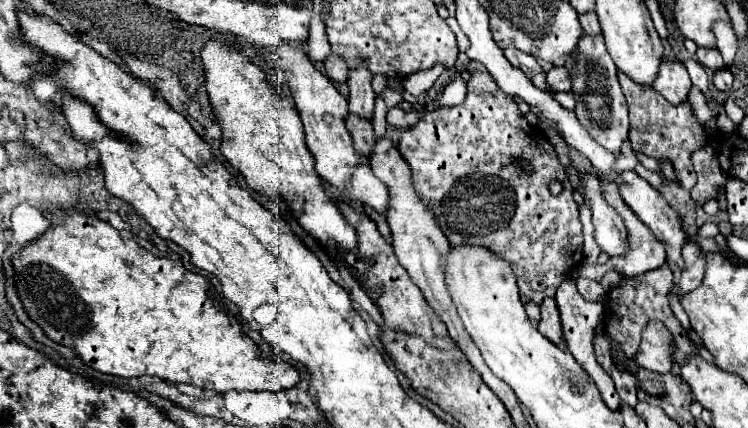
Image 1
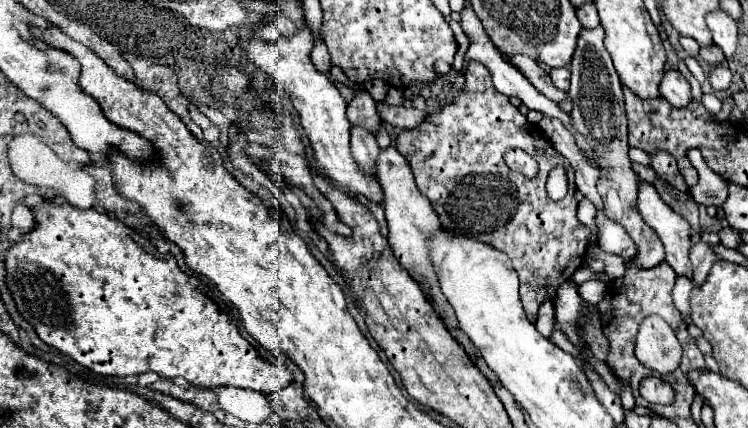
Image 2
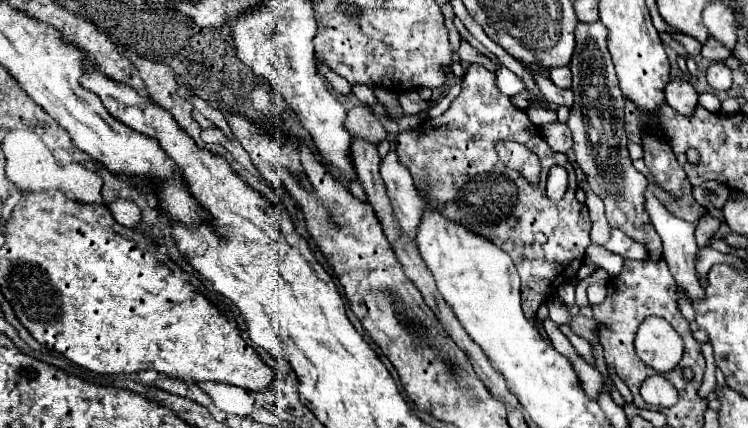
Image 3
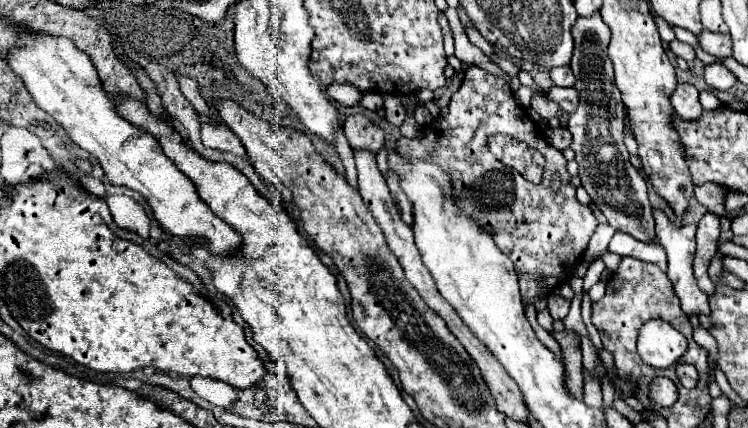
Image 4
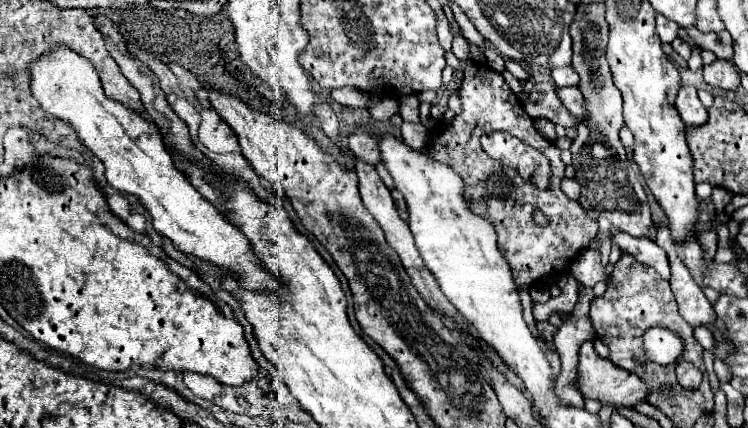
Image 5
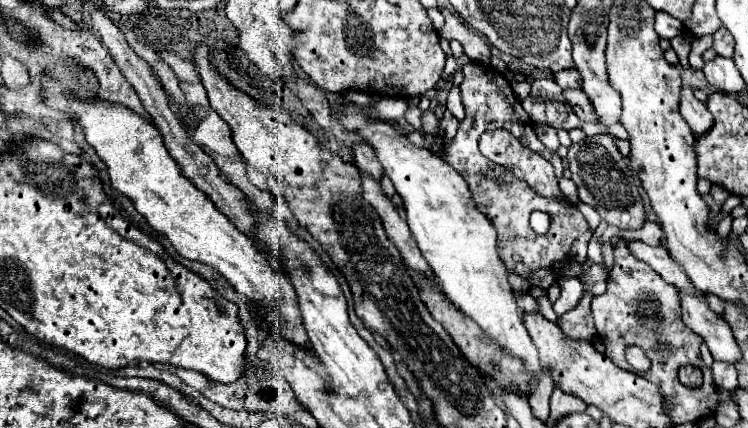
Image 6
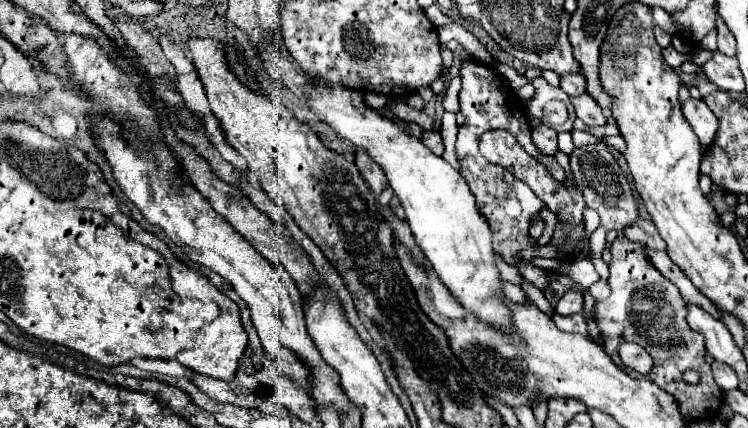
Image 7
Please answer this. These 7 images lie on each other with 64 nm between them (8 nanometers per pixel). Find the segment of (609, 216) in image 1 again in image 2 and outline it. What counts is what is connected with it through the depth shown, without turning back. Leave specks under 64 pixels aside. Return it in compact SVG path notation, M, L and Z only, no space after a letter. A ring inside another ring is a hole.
M604 210L596 212L596 226L598 226L598 246L604 252L622 256L624 260L636 254L636 246L632 244L628 232L624 232L624 228L618 222L610 220Z

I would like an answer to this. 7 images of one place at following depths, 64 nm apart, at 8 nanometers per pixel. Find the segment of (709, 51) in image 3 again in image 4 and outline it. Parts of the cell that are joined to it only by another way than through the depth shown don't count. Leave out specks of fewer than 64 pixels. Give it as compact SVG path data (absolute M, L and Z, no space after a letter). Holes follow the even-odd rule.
M704 30L704 32L698 36L698 42L700 42L700 48L702 48L704 52L712 54L712 56L718 58L718 60L732 56L732 40L730 40L730 36L714 34L714 32Z

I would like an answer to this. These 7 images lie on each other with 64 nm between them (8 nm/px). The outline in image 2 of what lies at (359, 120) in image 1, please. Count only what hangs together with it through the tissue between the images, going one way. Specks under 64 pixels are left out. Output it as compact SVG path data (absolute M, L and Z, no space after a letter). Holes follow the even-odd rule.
M354 124L350 128L350 140L352 140L354 160L360 162L360 168L364 168L364 172L374 174L374 162L376 162L376 156L380 152L374 134L368 132L366 128L360 128Z

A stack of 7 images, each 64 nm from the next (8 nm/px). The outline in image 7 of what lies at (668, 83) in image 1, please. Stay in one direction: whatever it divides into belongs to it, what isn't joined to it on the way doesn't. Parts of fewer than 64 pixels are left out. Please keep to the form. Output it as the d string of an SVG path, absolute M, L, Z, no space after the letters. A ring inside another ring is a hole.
M686 100L682 104L682 114L690 122L694 134L700 138L702 144L710 144L712 136L716 134L716 116L712 116L712 110L704 104L704 100Z

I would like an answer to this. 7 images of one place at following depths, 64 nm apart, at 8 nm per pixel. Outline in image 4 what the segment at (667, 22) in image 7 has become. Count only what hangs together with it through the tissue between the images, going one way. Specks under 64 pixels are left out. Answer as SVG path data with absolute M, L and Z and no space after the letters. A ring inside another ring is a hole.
M657 16L655 20L661 39L667 43L673 41L676 37L672 30L672 26L659 16Z

